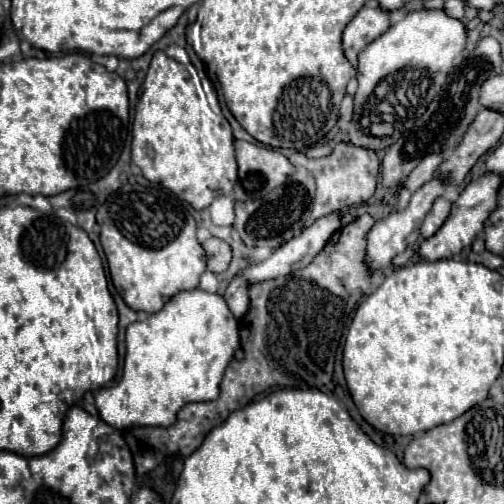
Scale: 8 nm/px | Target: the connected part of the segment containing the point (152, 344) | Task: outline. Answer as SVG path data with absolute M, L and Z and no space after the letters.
M200 289L178 293L170 299L162 311L152 313L146 321L130 323L126 329L126 359L120 383L114 387L102 387L94 393L100 417L116 427L168 427L174 425L176 413L194 401L212 401L220 393L220 381L224 369L240 347L238 323L230 313L226 301L218 293L206 293Z

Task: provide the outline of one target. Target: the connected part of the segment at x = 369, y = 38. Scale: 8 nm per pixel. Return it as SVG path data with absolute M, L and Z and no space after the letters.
M362 7L358 15L346 25L344 35L342 35L342 49L346 59L356 67L358 63L358 53L378 39L386 29L390 27L390 15L382 11L380 7Z

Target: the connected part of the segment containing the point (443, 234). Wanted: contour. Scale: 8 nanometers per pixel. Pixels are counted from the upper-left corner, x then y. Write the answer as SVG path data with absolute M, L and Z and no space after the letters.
M484 173L478 179L472 179L464 191L460 193L460 197L456 199L456 203L452 203L452 211L450 217L444 221L444 225L438 229L438 233L430 239L426 239L418 253L422 257L426 257L428 261L440 261L440 259L450 259L454 255L458 255L464 247L468 247L474 237L482 231L484 221L488 219L488 215L496 209L496 199L498 199L498 189L502 185L502 175L498 173Z

